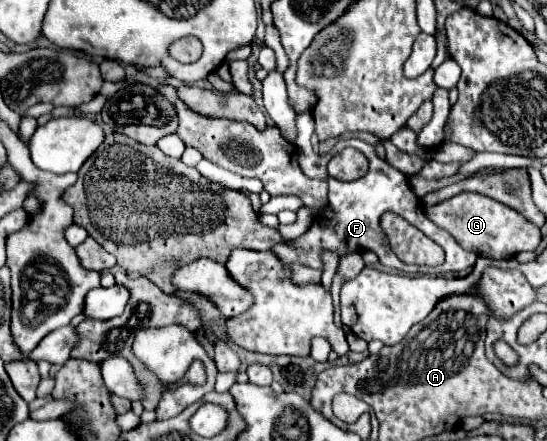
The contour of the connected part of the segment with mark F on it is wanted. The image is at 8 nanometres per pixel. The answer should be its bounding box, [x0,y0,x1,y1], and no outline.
[271,113,477,283]

